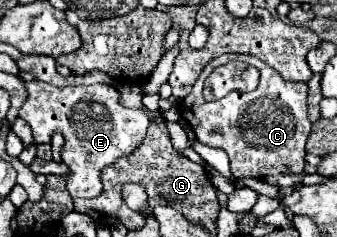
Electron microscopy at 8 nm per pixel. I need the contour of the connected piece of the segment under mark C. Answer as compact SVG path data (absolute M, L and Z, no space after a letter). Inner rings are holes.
M222 54L214 58L196 80L192 92L178 104L182 118L192 126L196 138L204 146L222 148L230 156L230 172L234 178L264 178L270 174L302 174L304 170L304 144L310 134L312 122L306 110L306 82L290 82L282 78L266 62L248 54ZM240 58L260 70L260 84L252 92L232 92L218 102L206 102L202 84L214 66Z

